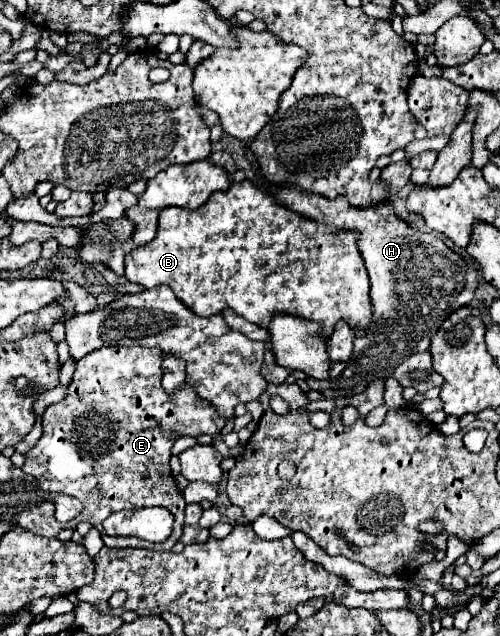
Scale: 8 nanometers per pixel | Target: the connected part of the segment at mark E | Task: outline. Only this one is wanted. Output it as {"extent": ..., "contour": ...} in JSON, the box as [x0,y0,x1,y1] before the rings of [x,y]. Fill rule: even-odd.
{"extent":[23,346,225,550],"contour":[[[107,346],[99,348],[79,360],[75,364],[73,382],[67,388],[67,394],[61,402],[51,404],[43,412],[43,436],[41,440],[25,454],[23,472],[33,476],[39,482],[39,488],[47,494],[69,494],[83,502],[83,512],[65,524],[65,528],[75,530],[79,522],[91,522],[99,532],[103,542],[109,542],[109,536],[103,534],[101,522],[117,510],[125,508],[143,508],[143,506],[163,506],[175,516],[175,528],[165,542],[153,544],[137,538],[127,538],[125,546],[133,548],[149,548],[149,550],[171,550],[175,542],[179,542],[183,534],[183,518],[185,518],[185,500],[179,492],[175,478],[169,468],[171,432],[179,436],[201,436],[201,434],[219,434],[225,426],[225,418],[217,414],[209,400],[197,396],[195,388],[185,384],[175,394],[167,394],[161,386],[161,350],[145,348],[145,346]]]}

